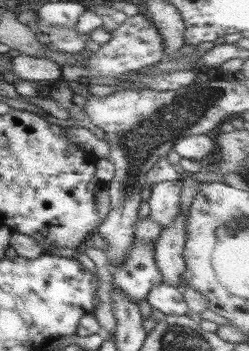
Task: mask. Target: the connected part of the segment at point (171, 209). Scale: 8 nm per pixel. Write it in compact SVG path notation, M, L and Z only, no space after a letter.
M172 179L172 182L158 182L151 187L147 202L150 214L147 218L156 222L160 228L166 228L178 216L180 188L182 188L180 179Z

